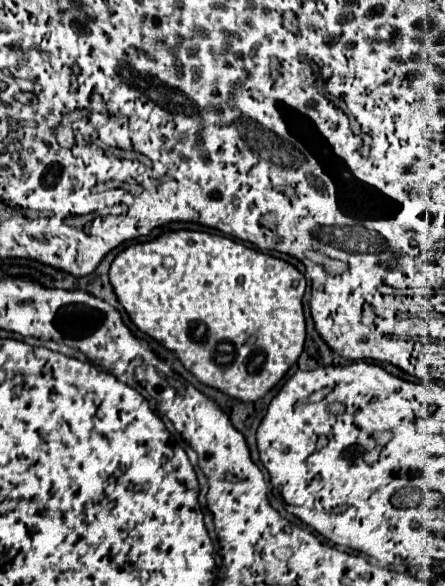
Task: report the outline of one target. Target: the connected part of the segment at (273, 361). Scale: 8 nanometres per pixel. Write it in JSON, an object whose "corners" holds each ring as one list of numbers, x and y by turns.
{"corners":[[172,230,156,240,122,250,110,268,110,284,136,328,176,354,204,386,240,402,264,398,300,358,306,338,302,296,306,278,288,262,226,236]]}

